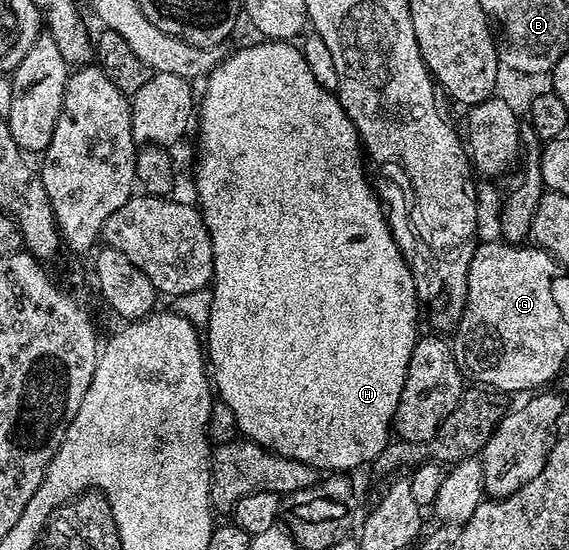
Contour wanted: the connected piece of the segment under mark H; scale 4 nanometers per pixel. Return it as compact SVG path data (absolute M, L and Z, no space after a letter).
M257 40L254 46L245 46L242 50L237 50L233 55L226 57L224 61L217 65L204 79L205 95L199 98L199 120L201 116L201 159L197 162L197 199L196 205L199 207L203 220L207 224L207 232L211 236L211 248L213 249L213 280L211 283L211 291L213 299L210 306L210 318L207 325L207 362L211 367L211 382L215 387L215 394L220 401L225 402L227 408L231 408L234 413L236 429L248 441L259 444L265 450L272 450L274 454L282 454L285 458L290 458L296 462L302 462L308 466L312 466L318 472L350 472L349 470L357 470L361 465L371 464L379 456L379 452L383 452L383 448L389 445L391 441L391 423L393 415L397 412L399 404L399 396L403 392L403 384L407 376L407 368L411 364L411 352L415 348L419 337L417 331L417 306L419 310L419 299L417 297L417 289L415 288L415 280L411 268L406 264L404 256L401 255L399 244L395 240L395 236L389 227L389 219L382 206L377 191L365 179L365 166L367 170L367 162L361 159L363 155L363 143L360 135L357 134L357 128L353 121L349 118L347 112L341 106L341 101L337 99L336 93L332 89L329 90L323 83L317 79L315 71L309 67L307 59L301 55L299 47L295 46L292 41L272 41Z

